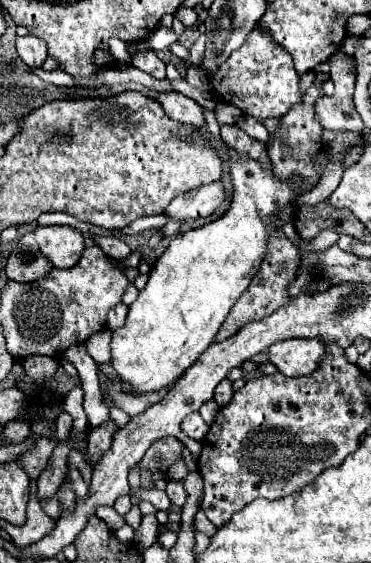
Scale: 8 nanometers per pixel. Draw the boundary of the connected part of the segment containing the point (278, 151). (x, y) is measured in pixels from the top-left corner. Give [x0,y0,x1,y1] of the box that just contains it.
[267,73,329,185]

